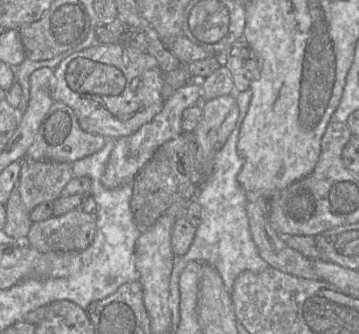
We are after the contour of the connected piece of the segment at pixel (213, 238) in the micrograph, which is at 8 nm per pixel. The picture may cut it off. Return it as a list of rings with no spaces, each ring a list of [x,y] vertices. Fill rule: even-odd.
[[[247,89],[239,92],[235,98],[239,108],[236,125],[224,146],[216,151],[212,171],[195,196],[201,206],[201,223],[196,229],[194,240],[188,252],[181,257],[182,261],[208,263],[213,266],[222,278],[225,289],[231,294],[235,279],[244,271],[259,273],[269,267],[263,260],[252,239],[246,211],[247,193],[237,181],[242,168],[242,158],[237,151],[237,143],[242,122],[251,101],[252,92]]]

